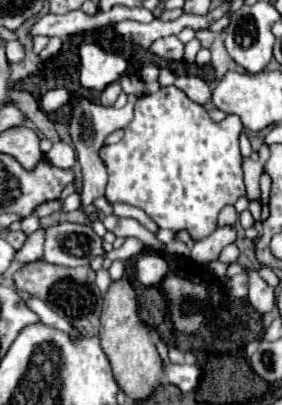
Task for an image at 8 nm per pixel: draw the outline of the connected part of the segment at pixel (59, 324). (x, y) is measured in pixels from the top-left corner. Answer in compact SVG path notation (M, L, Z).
M29 298L29 300L25 300L27 302L27 306L41 318L41 322L45 324L45 326L53 326L55 330L61 330L61 332L65 332L65 334L69 334L71 338L75 338L75 336L79 336L79 332L73 328L73 326L69 326L69 322L65 320L65 318L61 318L55 310L51 310L45 302L41 302L39 298Z

